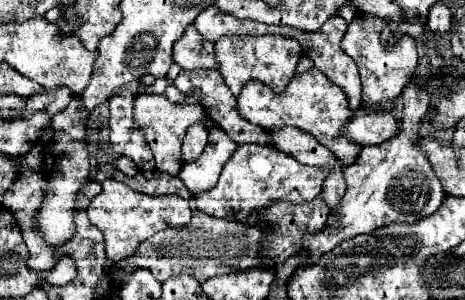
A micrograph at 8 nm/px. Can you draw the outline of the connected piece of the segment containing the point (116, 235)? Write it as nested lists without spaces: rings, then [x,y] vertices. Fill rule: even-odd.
[[[107,179],[103,183],[103,191],[95,195],[87,207],[89,221],[103,233],[105,237],[105,251],[109,263],[119,263],[133,255],[145,239],[149,239],[155,231],[167,227],[185,227],[191,219],[189,201],[177,195],[145,195],[131,191],[125,183],[115,179]]]

